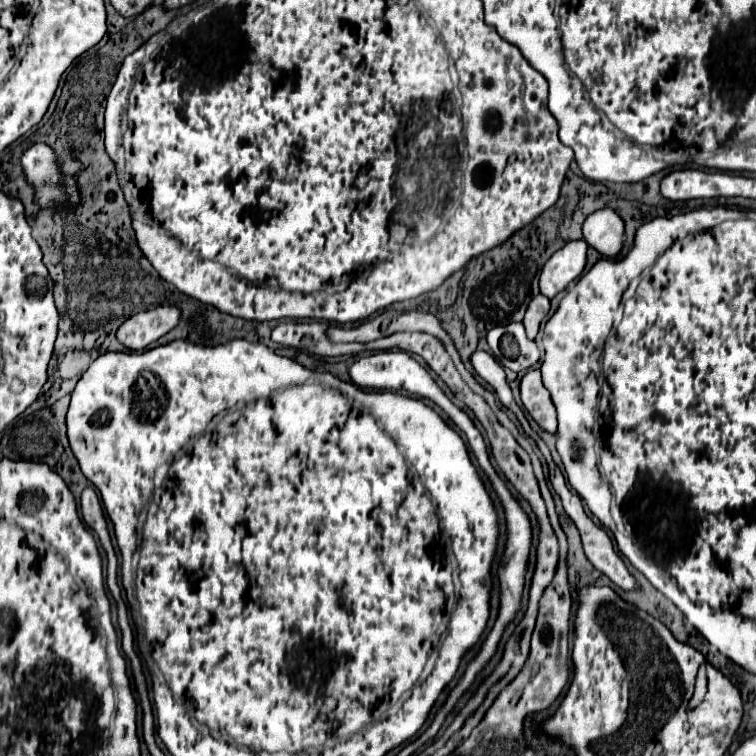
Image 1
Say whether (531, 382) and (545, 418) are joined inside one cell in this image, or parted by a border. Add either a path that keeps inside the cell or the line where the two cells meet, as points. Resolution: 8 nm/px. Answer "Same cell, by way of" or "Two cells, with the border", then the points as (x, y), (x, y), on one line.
Same cell, by way of (544, 400)

